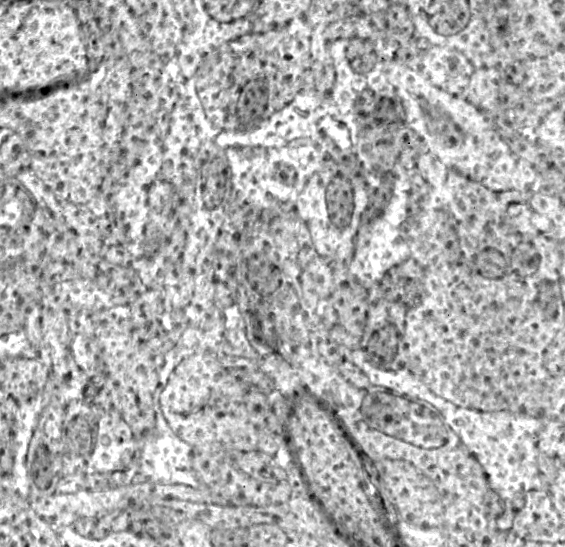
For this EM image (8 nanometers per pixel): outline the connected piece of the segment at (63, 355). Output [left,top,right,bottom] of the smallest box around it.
[24,242,169,417]

